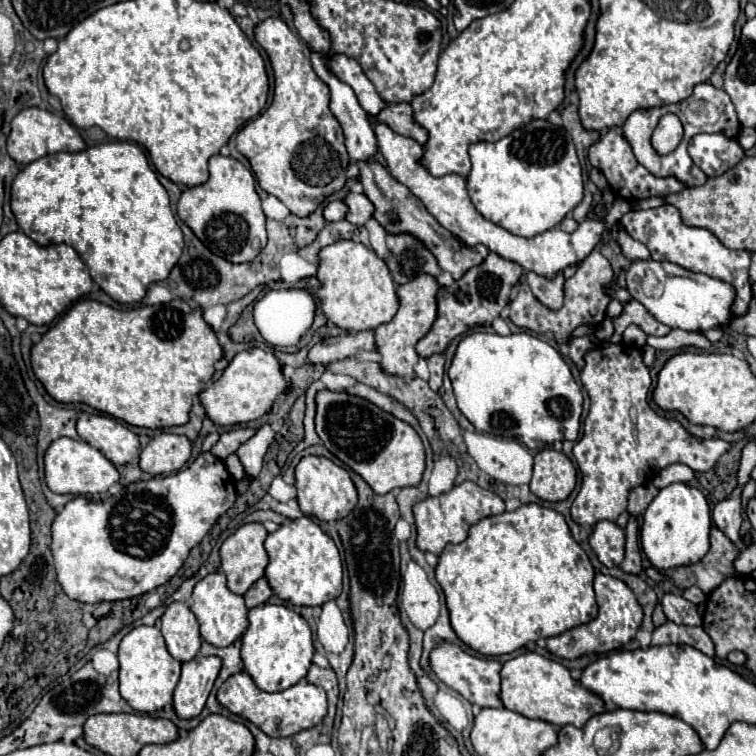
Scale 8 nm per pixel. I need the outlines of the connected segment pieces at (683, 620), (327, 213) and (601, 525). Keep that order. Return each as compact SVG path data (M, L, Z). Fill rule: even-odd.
M668 593L662 599L664 615L678 625L702 625L702 615L698 613L698 605L686 601L682 595Z
M330 201L330 203L324 207L322 217L324 217L326 221L340 221L340 219L344 219L346 211L348 211L348 207L346 207L342 201Z
M598 521L590 535L590 547L594 549L598 561L606 567L618 567L622 563L624 543L624 529L620 529L612 521Z

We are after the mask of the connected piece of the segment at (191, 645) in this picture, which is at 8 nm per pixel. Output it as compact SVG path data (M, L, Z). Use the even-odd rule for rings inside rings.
M174 601L166 607L162 621L162 635L166 639L166 649L178 661L190 661L202 645L198 631L198 621L186 603Z

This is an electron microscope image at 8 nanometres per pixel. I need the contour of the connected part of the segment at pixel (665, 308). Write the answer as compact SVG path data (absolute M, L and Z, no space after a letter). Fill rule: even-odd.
M634 261L626 271L626 289L650 311L650 315L672 329L678 327L684 331L708 331L718 325L728 327L730 323L734 287L720 279L686 271L684 267L670 261Z

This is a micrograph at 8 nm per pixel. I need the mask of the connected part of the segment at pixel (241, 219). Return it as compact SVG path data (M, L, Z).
M214 155L208 161L208 169L210 177L206 183L184 189L176 213L212 253L232 263L248 263L266 245L264 213L256 193L254 175L240 161L222 155Z

